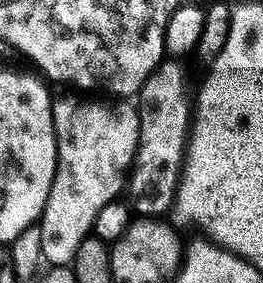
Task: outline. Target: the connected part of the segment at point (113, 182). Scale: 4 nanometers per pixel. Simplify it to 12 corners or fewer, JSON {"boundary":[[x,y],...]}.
{"boundary":[[56,98],[55,176],[37,224],[74,264],[124,194],[139,144],[130,102]]}

